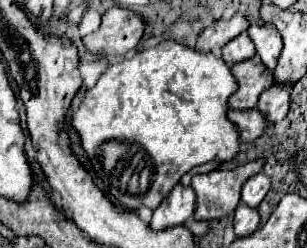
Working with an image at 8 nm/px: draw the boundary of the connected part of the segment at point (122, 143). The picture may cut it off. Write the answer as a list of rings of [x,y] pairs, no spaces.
[[[165,40],[153,48],[137,50],[121,62],[109,64],[97,84],[87,90],[79,108],[71,114],[71,126],[93,170],[111,194],[129,210],[141,206],[155,210],[185,172],[217,158],[221,162],[231,160],[237,154],[239,134],[227,120],[227,98],[235,90],[237,82],[221,58]]]

